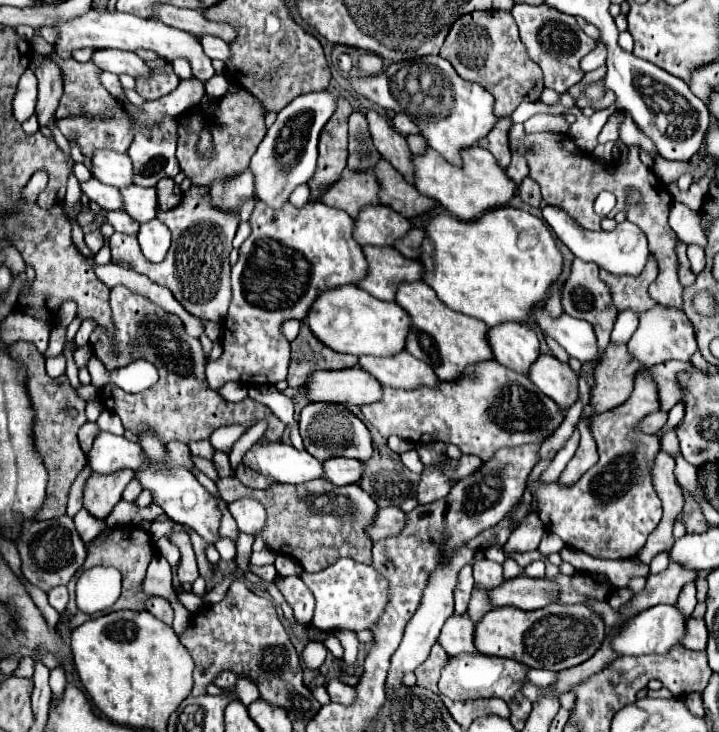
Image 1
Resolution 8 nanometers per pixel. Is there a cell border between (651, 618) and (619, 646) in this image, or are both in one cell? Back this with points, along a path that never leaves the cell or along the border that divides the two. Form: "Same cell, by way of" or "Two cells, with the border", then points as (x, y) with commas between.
Same cell, by way of (636, 635)

